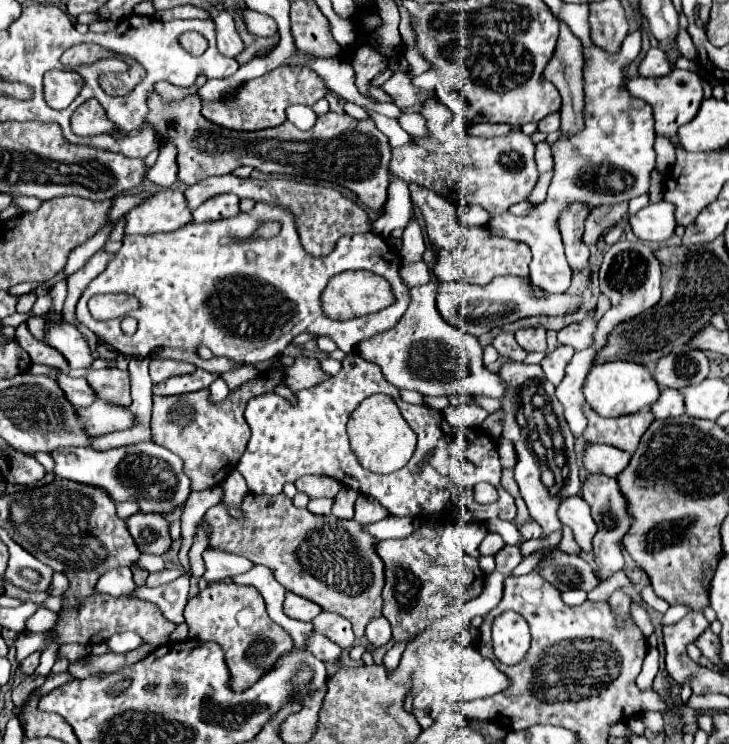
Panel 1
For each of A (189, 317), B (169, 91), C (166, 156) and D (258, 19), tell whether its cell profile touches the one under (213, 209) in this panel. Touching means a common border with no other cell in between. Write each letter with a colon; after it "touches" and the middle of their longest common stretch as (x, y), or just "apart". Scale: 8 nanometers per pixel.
A: touches (217, 219)
B: apart
C: apart
D: apart

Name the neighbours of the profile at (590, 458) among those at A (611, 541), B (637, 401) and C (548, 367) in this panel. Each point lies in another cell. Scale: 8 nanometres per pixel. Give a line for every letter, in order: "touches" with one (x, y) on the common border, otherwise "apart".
A: touches (603, 473)
B: apart
C: apart

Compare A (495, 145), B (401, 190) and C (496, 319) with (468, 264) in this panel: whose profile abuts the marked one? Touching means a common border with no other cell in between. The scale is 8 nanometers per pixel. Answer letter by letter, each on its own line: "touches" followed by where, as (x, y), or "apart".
A: touches (433, 191)
B: touches (411, 199)
C: touches (485, 283)

